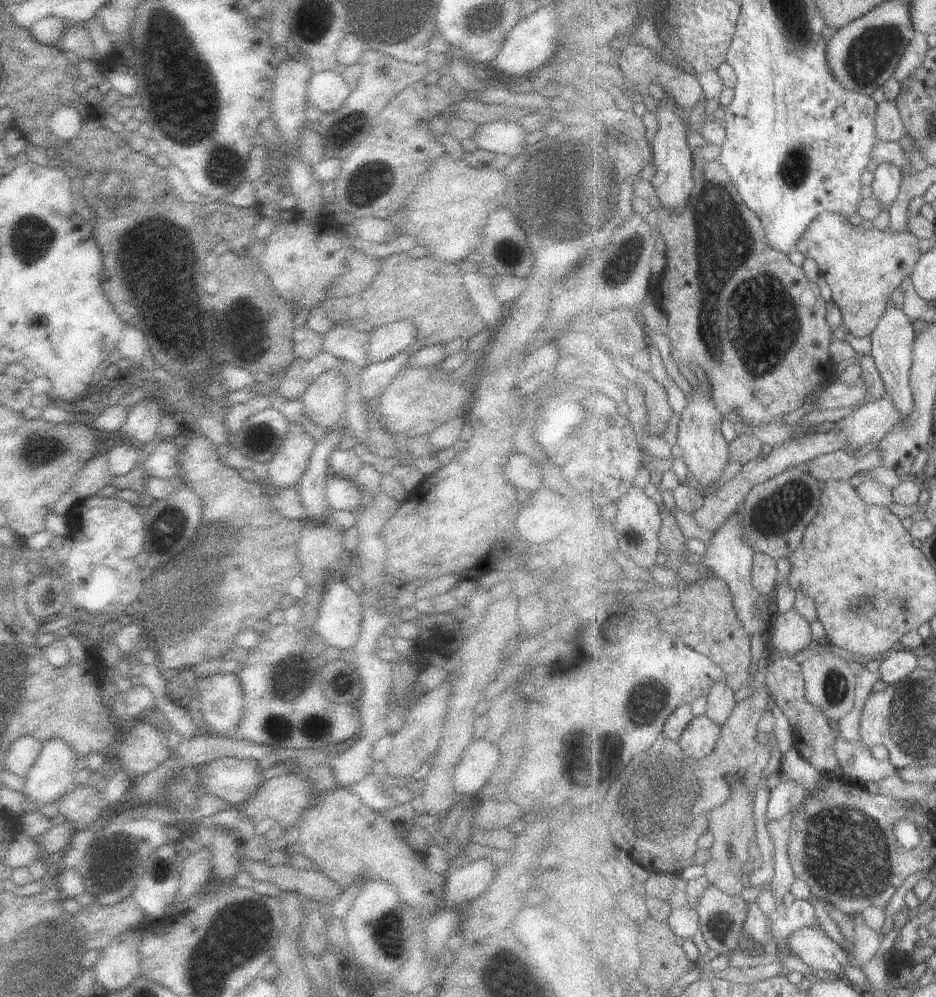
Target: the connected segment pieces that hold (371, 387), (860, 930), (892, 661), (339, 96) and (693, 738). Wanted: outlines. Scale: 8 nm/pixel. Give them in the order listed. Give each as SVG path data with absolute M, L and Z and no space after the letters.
M402 352L392 360L380 362L380 364L372 364L364 370L364 380L362 380L362 396L364 400L372 400L378 398L384 388L388 388L388 384L398 376L398 372L404 372L404 368L408 366L410 354Z
M861 915L851 916L851 918L855 920L853 931L855 947L852 956L856 966L866 967L871 960L877 958L878 954L883 952L896 933L890 923L887 923L880 933L880 930L873 930L866 926Z
M897 647L882 658L881 674L889 685L909 678L918 668L920 654L916 650Z
M321 71L314 73L308 89L309 105L317 107L323 114L342 109L353 92L341 72Z
M707 715L697 717L682 736L682 748L686 750L688 757L702 760L716 751L722 734L722 725Z

